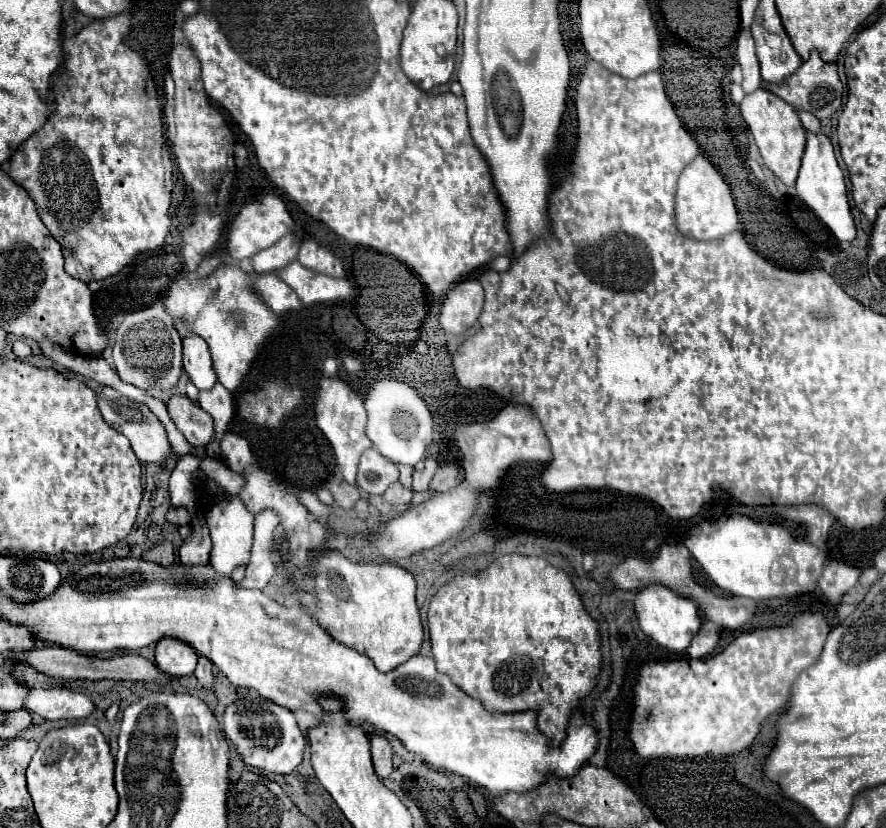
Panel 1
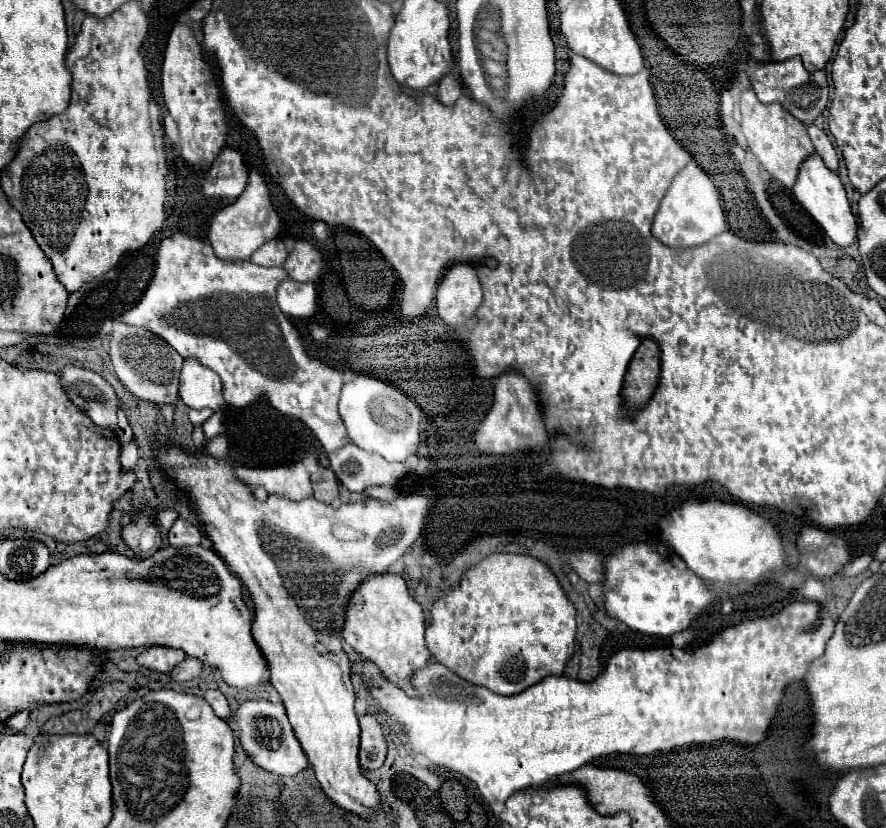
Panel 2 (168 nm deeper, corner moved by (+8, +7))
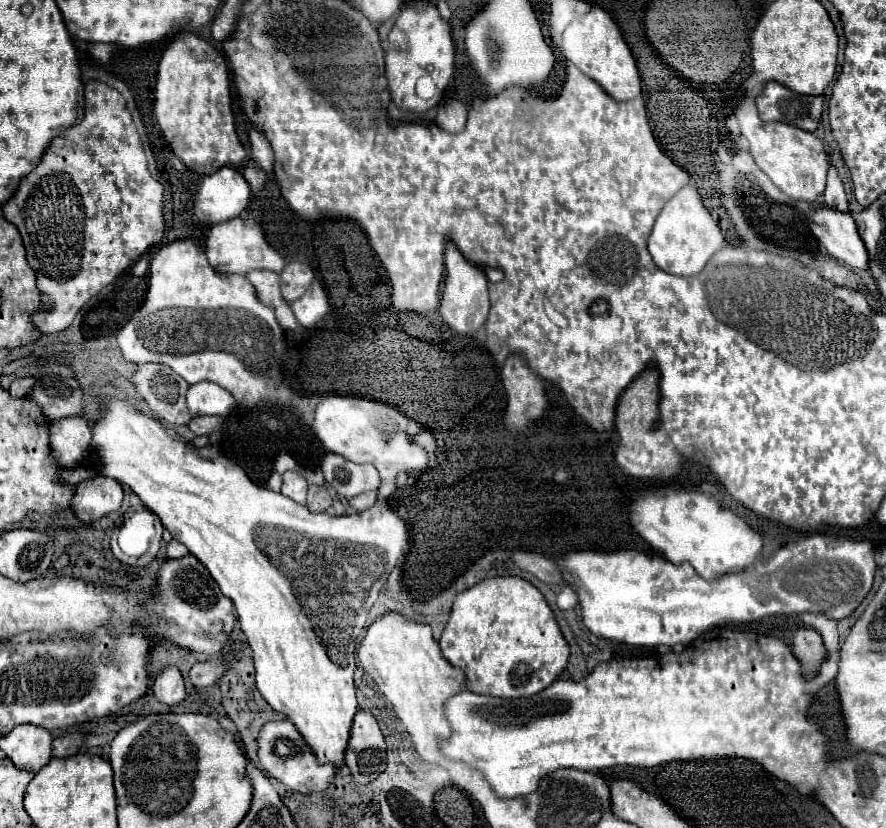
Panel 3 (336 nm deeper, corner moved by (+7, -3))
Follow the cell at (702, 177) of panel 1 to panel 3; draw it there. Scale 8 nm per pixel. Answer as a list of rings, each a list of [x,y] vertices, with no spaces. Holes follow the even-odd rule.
[[[688,184],[674,198],[670,198],[664,210],[658,214],[648,240],[648,250],[656,266],[662,268],[664,272],[674,276],[694,276],[706,266],[710,256],[722,248],[722,244],[724,236],[720,226],[704,208],[696,188]]]

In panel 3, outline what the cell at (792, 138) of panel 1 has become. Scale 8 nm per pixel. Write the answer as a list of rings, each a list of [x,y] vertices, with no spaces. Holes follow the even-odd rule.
[[[746,98],[736,108],[736,118],[740,120],[742,134],[750,142],[750,152],[758,168],[790,198],[816,202],[826,188],[826,174],[830,168],[824,142],[812,132],[790,126],[786,122],[762,122],[754,110],[754,100]]]

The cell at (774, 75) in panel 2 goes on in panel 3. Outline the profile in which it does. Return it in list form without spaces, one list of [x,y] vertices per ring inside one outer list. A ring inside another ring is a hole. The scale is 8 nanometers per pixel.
[[[772,82],[756,96],[756,108],[760,120],[764,122],[780,120],[814,132],[822,116],[822,100],[822,96],[806,98],[802,94],[794,94],[792,90],[786,90],[786,86],[778,86]]]

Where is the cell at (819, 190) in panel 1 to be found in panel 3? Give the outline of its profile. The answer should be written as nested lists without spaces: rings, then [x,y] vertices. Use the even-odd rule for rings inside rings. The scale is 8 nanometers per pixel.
[[[822,206],[808,214],[808,222],[812,234],[826,246],[830,256],[852,268],[868,270],[868,250],[850,214]]]

